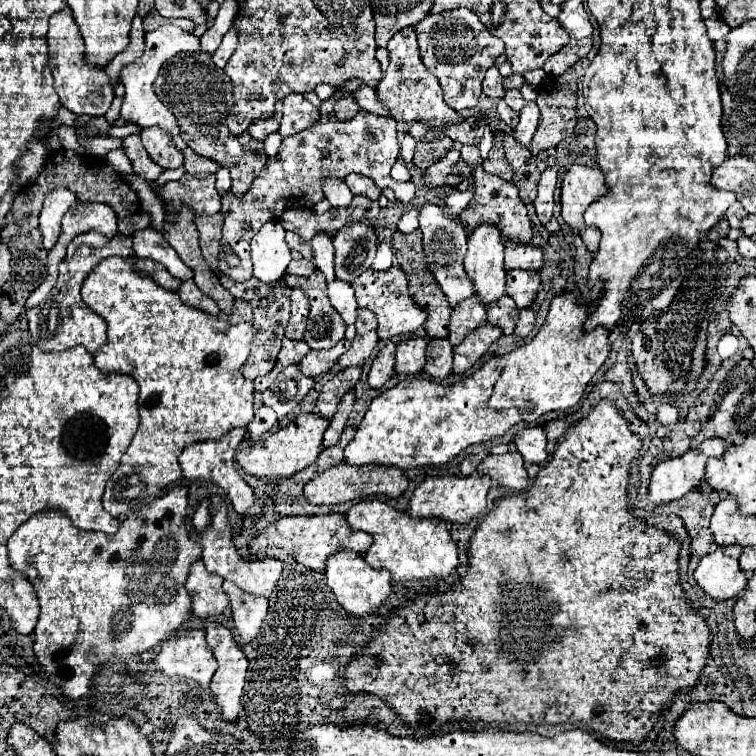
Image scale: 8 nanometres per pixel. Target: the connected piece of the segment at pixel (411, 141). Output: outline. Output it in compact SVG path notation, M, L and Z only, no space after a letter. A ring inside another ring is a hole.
M406 133L406 135L404 135L404 139L402 139L402 151L400 151L400 155L402 155L402 159L404 159L404 161L412 161L414 145L416 145L416 139L414 139L410 133Z

